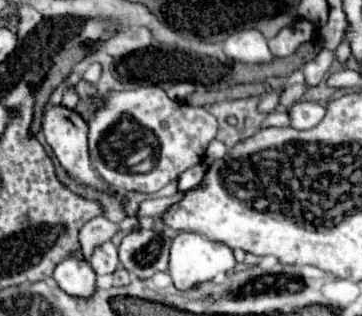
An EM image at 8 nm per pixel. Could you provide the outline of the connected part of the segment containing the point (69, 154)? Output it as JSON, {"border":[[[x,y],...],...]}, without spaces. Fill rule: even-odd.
{"border":[[[63,105],[47,111],[43,117],[45,139],[53,147],[59,163],[71,173],[73,179],[103,189],[105,183],[95,177],[87,151],[87,123],[81,119],[81,127],[77,127],[71,117],[73,111]]]}

